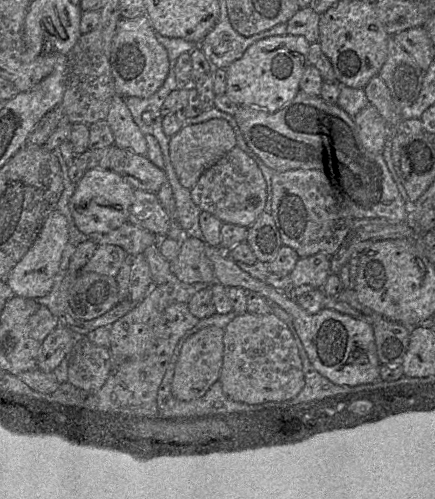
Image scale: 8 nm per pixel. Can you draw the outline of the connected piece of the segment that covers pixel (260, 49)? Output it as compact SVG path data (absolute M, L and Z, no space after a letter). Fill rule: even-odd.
M297 35L270 36L252 43L226 71L225 93L238 106L256 107L275 112L298 93L300 79L308 65L310 43Z

